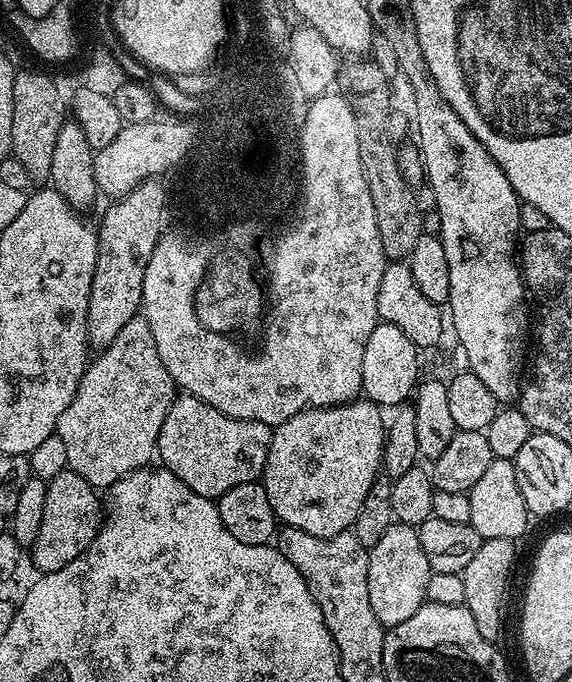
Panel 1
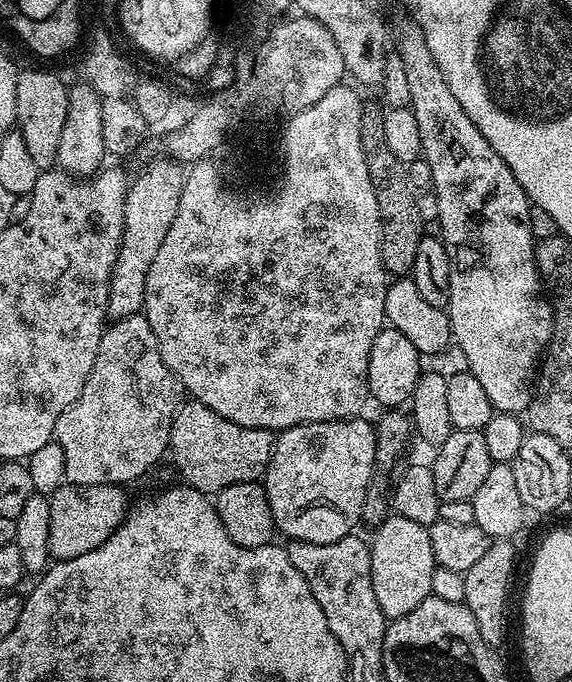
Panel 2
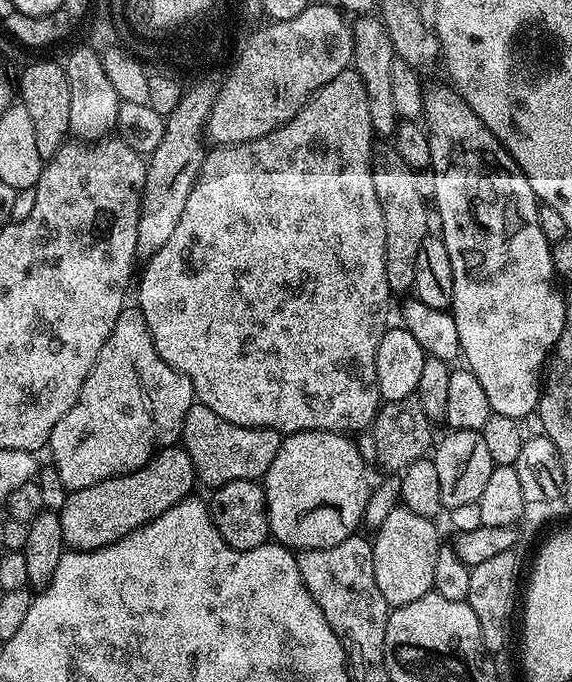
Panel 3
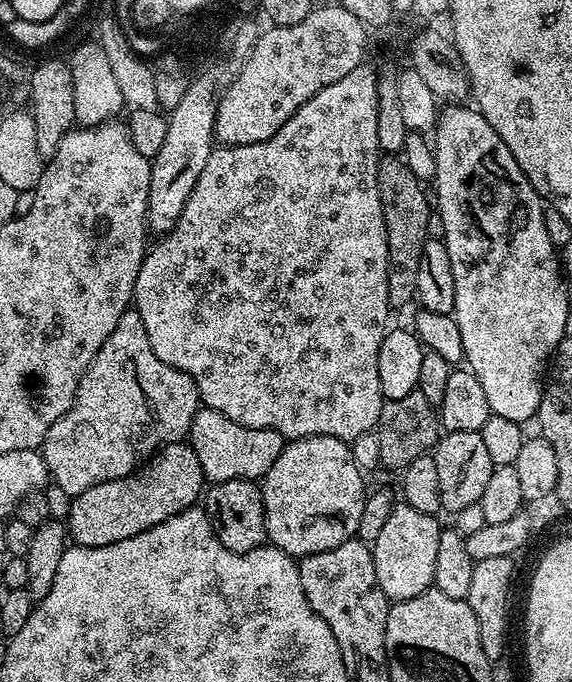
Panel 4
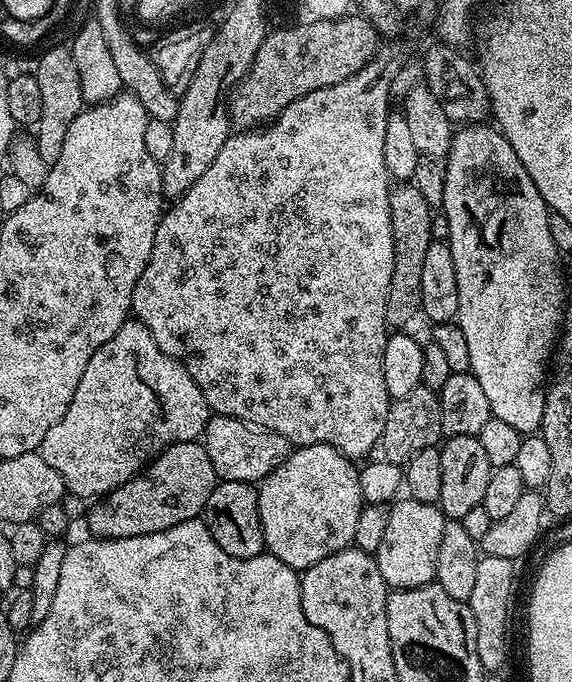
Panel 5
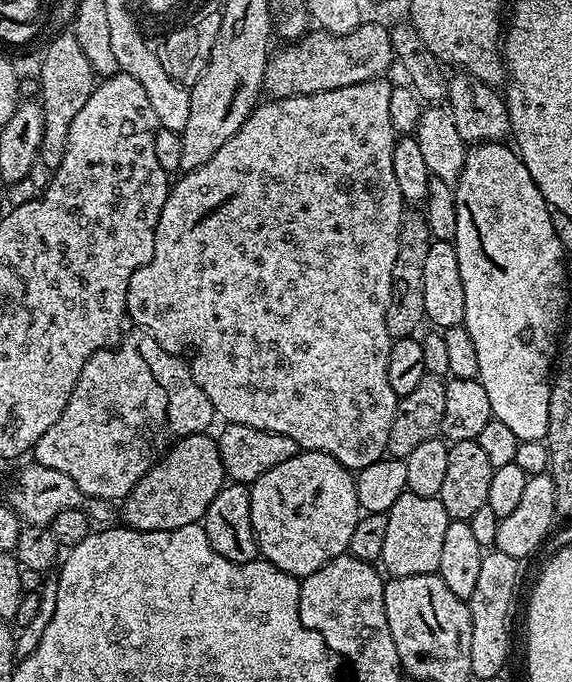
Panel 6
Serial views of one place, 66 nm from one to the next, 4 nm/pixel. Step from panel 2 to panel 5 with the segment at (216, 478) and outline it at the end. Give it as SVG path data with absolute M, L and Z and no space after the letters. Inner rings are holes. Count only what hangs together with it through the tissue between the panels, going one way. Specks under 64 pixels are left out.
M218 415L209 419L204 428L202 443L206 454L210 454L210 462L214 462L214 470L220 480L247 484L256 484L264 480L275 468L282 466L282 462L286 462L286 458L294 450L294 446L286 438L282 438L282 434L274 434L229 416Z

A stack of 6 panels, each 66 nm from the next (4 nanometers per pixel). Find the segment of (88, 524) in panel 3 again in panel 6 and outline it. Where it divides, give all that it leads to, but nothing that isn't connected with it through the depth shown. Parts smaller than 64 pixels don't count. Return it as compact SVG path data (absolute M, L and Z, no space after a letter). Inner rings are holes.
M201 434L187 436L177 440L152 467L146 475L132 487L132 492L122 501L122 520L127 527L139 532L165 532L166 530L178 530L182 526L201 523L210 506L214 502L214 494L222 490L226 483L226 473L220 445L211 435Z

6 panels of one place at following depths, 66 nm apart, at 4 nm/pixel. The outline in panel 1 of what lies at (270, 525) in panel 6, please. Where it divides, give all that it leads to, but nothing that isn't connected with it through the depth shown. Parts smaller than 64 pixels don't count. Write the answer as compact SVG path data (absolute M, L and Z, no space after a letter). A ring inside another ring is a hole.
M367 398L335 404L333 408L307 408L294 414L294 418L275 425L262 483L277 521L289 528L306 530L306 534L314 534L318 538L330 538L349 531L367 491L381 475L385 443L385 413Z

